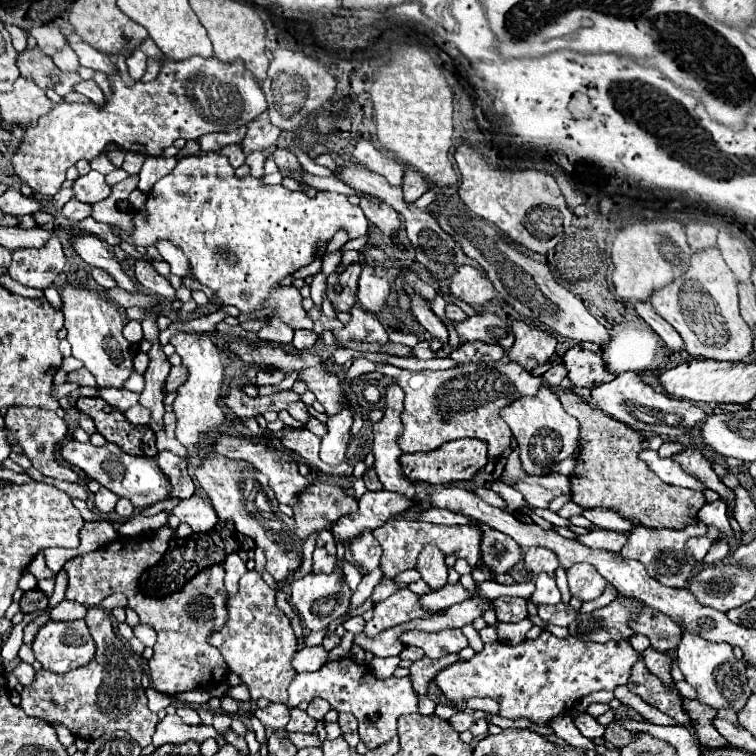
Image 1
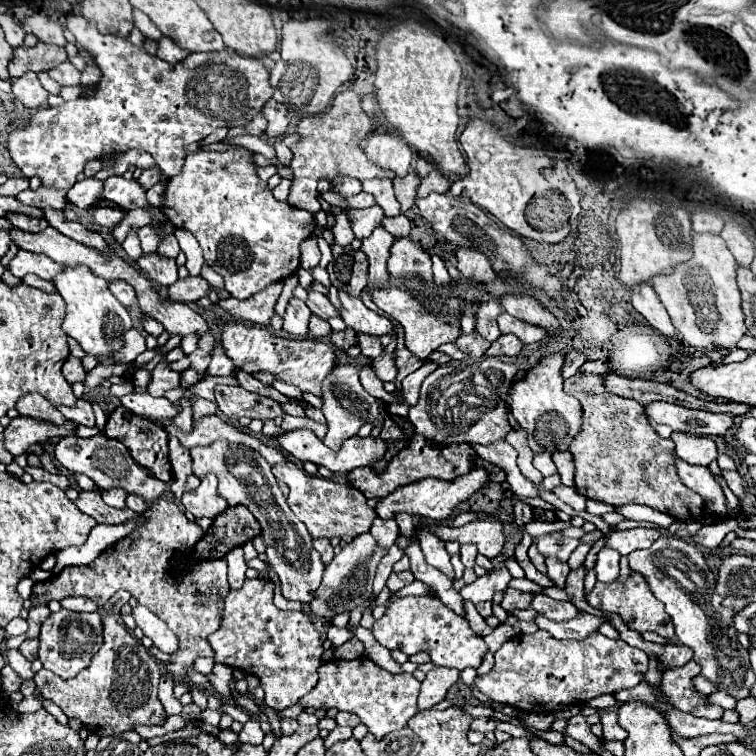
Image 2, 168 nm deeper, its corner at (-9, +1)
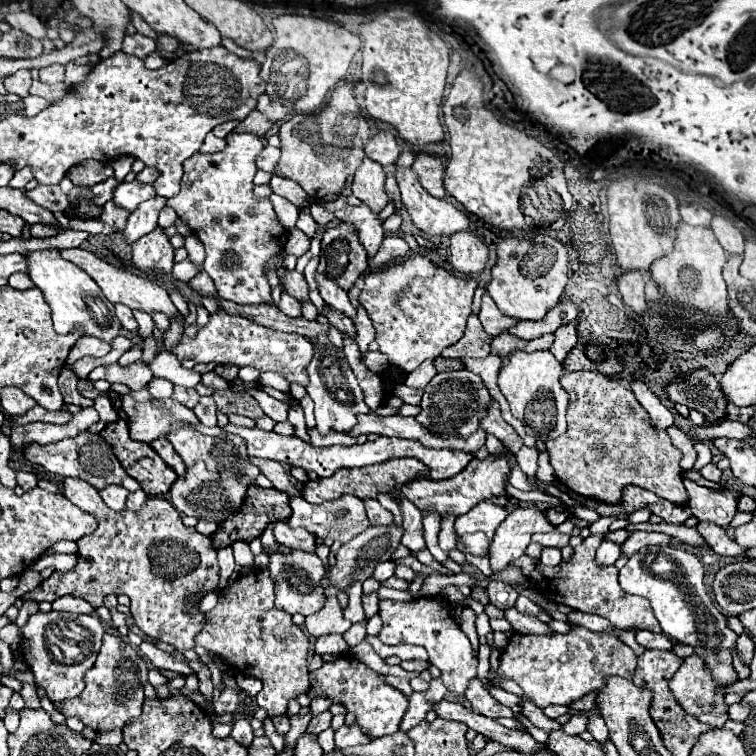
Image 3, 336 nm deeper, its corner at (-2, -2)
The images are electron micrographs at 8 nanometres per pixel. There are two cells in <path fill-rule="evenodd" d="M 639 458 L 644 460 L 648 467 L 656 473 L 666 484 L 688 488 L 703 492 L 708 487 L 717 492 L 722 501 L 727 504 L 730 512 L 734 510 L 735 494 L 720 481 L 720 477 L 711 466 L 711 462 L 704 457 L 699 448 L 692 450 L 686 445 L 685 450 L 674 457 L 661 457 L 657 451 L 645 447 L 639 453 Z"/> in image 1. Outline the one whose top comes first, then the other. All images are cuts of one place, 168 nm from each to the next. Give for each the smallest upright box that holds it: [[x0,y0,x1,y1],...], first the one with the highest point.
[[673,445,735,512],[639,446,707,492]]

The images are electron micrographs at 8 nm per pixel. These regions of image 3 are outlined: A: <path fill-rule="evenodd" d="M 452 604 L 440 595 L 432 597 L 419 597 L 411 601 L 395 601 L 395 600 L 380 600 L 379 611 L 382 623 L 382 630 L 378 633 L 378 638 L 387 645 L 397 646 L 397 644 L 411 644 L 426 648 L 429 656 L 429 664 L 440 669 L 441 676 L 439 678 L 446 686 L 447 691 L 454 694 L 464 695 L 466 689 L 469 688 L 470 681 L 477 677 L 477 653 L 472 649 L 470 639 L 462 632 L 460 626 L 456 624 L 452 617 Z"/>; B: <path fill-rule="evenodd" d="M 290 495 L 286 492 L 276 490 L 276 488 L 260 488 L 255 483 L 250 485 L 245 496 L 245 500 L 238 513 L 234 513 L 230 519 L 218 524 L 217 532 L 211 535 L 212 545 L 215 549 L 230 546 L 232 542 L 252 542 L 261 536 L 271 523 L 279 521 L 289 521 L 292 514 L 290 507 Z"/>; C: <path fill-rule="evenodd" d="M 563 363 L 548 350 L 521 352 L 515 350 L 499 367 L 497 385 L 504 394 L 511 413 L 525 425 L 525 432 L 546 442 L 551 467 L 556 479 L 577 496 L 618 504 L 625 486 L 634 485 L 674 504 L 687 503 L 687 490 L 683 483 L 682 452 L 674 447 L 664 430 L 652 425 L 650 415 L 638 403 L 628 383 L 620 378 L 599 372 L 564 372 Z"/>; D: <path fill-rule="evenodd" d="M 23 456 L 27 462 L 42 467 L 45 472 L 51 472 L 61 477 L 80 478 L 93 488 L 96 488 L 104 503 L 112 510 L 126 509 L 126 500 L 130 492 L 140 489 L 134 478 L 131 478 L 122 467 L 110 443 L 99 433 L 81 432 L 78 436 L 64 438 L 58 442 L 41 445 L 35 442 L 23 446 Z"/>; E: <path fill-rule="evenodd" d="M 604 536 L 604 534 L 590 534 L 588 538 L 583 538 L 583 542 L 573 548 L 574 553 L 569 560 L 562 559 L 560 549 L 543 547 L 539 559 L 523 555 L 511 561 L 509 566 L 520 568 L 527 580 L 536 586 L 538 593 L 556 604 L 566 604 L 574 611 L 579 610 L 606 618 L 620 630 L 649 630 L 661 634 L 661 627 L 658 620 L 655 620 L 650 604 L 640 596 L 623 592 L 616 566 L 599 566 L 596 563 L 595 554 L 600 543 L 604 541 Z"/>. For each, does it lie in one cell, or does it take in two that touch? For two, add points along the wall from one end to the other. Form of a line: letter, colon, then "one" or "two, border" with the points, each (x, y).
A: one
B: one
C: two, border (563, 371), (559, 381), (567, 395), (566, 429), (560, 435), (545, 441)
D: two, border (98, 490), (108, 484), (118, 484), (130, 491)
E: two, border (539, 559), (542, 564), (548, 566), (555, 565), (562, 560)

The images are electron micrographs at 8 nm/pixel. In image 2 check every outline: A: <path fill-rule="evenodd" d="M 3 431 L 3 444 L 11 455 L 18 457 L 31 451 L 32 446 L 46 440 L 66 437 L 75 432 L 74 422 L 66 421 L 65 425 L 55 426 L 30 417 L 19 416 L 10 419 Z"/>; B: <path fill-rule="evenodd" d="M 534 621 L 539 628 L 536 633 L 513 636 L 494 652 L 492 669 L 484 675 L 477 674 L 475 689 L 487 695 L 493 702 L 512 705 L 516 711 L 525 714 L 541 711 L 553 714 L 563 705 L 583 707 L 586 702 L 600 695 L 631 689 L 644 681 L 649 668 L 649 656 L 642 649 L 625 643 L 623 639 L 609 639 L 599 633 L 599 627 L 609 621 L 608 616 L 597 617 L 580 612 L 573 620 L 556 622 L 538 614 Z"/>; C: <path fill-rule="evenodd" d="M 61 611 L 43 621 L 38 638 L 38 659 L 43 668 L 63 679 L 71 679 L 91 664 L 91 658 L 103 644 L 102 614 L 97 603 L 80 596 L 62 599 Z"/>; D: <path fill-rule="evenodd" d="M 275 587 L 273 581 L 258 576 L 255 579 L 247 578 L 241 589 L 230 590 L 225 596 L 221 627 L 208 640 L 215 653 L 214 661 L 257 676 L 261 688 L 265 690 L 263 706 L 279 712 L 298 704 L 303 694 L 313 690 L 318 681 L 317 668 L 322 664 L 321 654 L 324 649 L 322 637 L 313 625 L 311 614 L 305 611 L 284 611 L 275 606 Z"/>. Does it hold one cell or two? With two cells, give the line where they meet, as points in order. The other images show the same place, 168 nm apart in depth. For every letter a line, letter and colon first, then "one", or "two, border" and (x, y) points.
A: one
B: two, border (539, 630), (546, 630), (557, 638), (573, 639), (585, 638), (598, 632)
C: two, border (62, 608), (75, 612), (99, 611)
D: one

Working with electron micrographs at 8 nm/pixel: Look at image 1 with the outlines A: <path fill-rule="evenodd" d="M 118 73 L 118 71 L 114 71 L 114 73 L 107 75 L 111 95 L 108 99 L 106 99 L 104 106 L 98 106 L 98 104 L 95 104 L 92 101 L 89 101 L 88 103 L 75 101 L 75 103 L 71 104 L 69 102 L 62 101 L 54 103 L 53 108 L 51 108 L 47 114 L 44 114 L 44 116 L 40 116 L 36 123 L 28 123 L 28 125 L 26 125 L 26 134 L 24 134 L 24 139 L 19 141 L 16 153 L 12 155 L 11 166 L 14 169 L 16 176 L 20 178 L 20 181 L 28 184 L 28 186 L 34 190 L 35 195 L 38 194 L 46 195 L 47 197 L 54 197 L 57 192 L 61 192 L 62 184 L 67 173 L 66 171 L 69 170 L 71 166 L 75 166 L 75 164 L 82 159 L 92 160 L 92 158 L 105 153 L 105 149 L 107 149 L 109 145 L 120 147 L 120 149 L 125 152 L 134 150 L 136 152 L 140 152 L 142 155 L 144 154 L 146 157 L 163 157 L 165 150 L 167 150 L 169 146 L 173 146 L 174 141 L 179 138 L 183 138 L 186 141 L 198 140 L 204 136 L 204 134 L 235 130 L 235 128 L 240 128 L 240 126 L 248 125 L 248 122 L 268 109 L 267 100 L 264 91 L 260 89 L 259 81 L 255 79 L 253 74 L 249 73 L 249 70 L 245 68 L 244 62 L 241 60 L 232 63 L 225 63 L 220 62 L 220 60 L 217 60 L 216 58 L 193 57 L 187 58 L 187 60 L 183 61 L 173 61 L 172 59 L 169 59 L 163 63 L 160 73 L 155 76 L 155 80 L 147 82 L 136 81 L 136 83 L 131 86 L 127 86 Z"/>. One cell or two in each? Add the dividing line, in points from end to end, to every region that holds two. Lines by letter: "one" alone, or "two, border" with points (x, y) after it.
A: one

